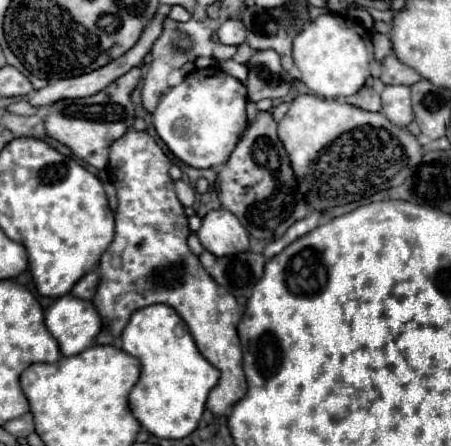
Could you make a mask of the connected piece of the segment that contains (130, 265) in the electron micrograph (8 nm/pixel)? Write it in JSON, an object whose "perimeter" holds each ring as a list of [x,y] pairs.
{"perimeter":[[[131,129],[111,145],[107,173],[117,189],[119,205],[115,211],[115,239],[99,261],[101,279],[93,305],[115,339],[121,337],[121,331],[137,309],[155,303],[173,307],[189,327],[201,355],[221,371],[221,381],[209,393],[207,409],[213,415],[223,415],[247,393],[241,367],[241,341],[237,347],[237,321],[241,321],[243,311],[235,297],[205,273],[199,257],[189,249],[187,239],[191,229],[183,205],[175,195],[169,167],[169,157],[145,131]]]}

